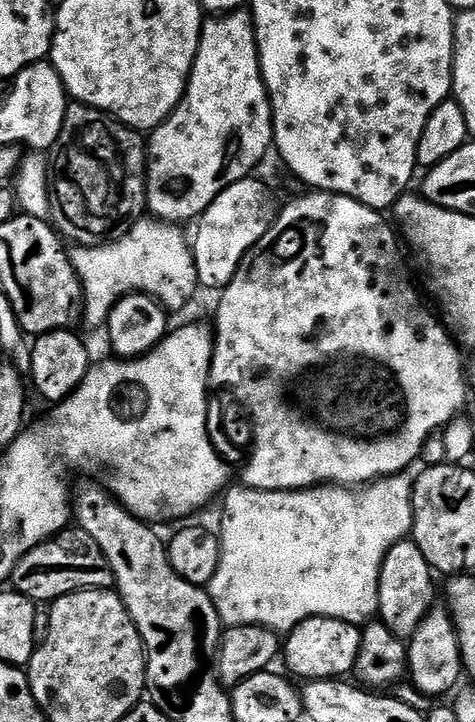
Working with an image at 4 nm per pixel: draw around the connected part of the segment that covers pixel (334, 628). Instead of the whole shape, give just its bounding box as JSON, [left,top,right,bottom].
[284,616,361,678]

